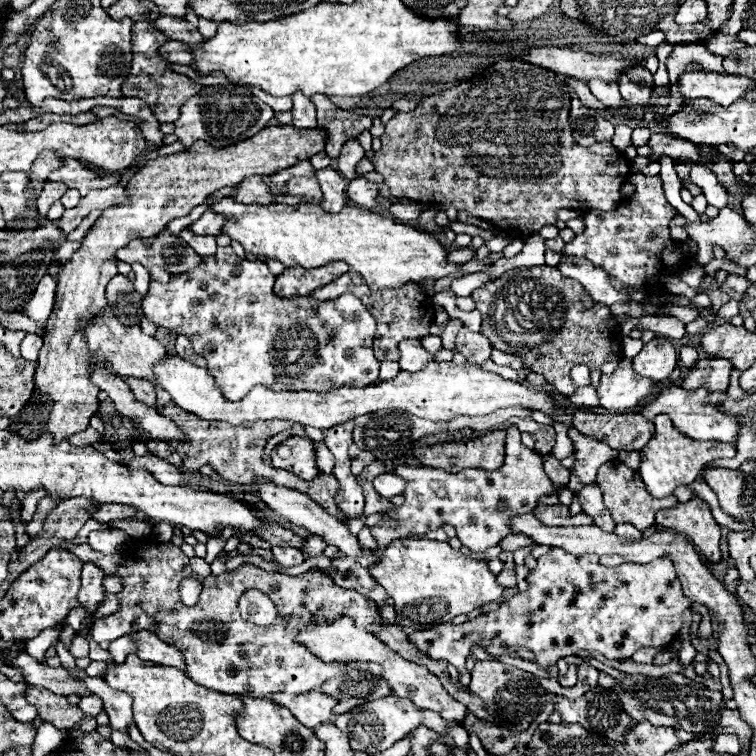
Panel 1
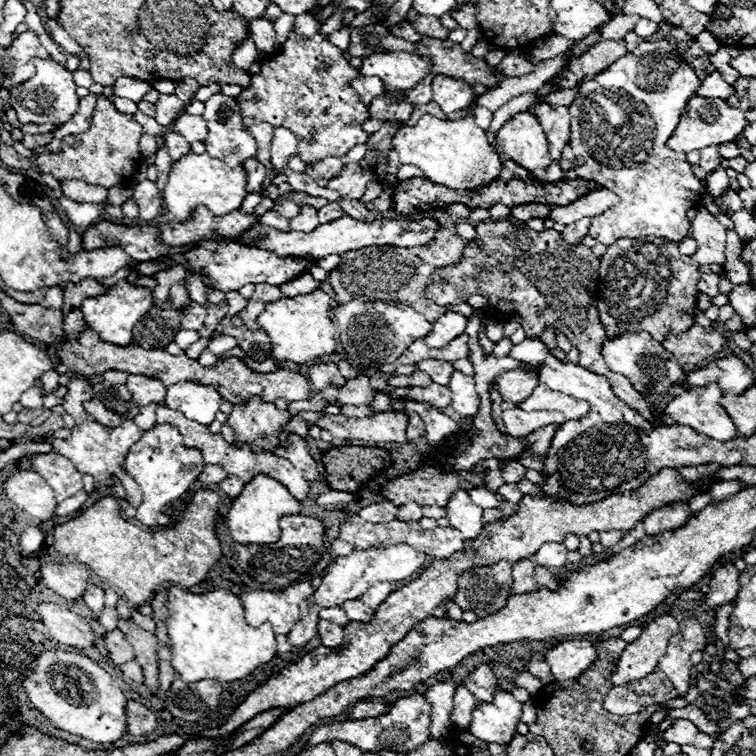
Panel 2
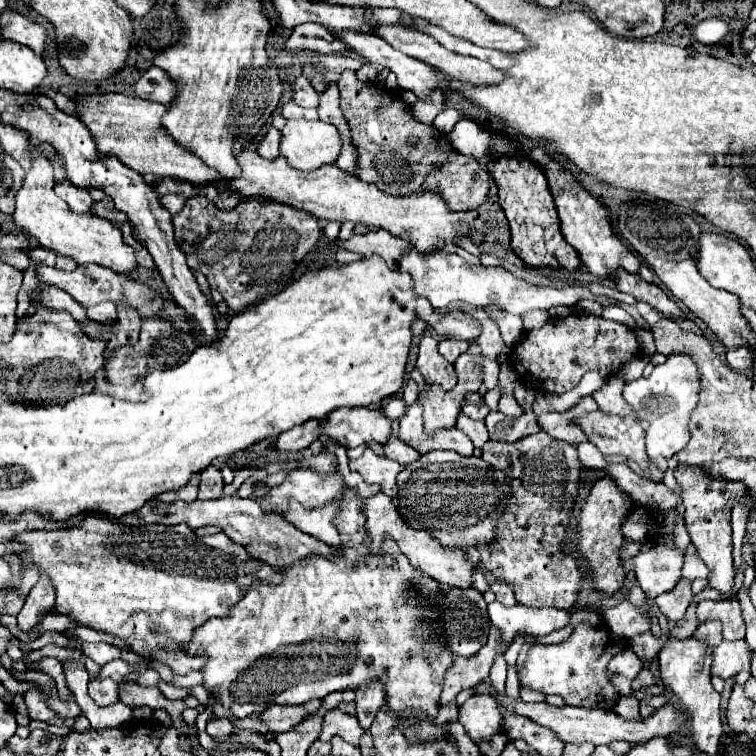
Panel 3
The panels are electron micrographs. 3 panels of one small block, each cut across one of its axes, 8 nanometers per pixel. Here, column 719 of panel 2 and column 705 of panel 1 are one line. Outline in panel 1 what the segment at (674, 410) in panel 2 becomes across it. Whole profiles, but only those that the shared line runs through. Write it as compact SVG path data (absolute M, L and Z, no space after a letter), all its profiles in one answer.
M676 386L664 388L654 400L650 400L642 414L648 420L654 420L658 414L668 414L674 422L674 426L686 434L688 438L694 440L718 440L718 442L728 442L728 444L736 444L738 442L738 434L740 434L740 422L734 416L728 416L724 412L720 412L714 404L708 404L708 388L698 388L698 390L682 390Z

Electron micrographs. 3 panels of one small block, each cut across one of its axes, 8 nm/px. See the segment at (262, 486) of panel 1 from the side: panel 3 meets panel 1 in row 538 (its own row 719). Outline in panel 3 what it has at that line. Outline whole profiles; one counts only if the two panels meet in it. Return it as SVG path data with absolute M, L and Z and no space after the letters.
M330 710L324 716L324 724L322 724L322 732L320 732L320 740L328 742L332 736L342 736L346 742L350 742L352 746L360 748L362 744L362 736L368 730L364 730L354 714L346 714L342 710Z

